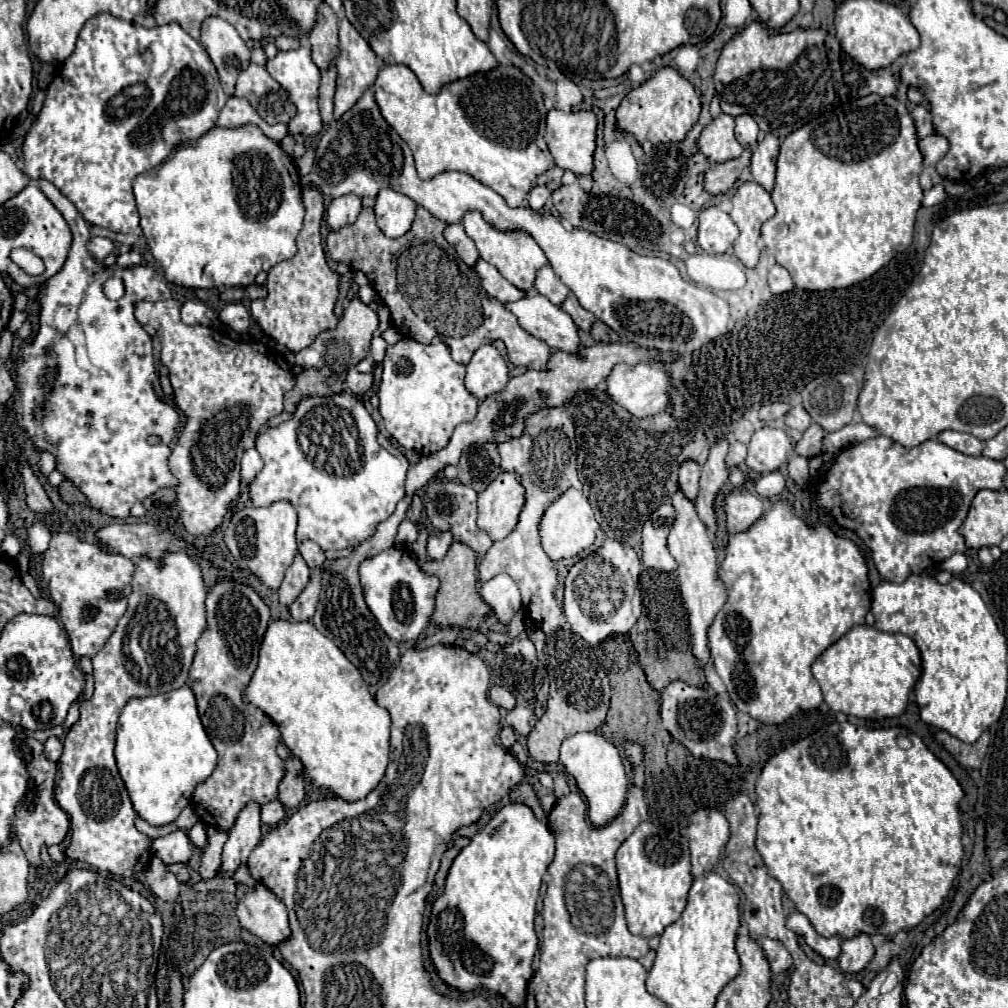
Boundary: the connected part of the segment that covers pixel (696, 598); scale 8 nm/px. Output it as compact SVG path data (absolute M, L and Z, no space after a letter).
M677 489L675 493L671 493L671 505L675 509L675 519L667 537L667 547L673 555L673 559L679 563L679 587L681 587L681 597L683 603L689 611L689 627L693 633L693 655L705 665L711 665L709 659L709 649L707 649L707 629L715 617L715 613L723 607L727 593L723 589L723 583L717 577L717 553L713 549L711 537L707 533L707 527L703 525L703 521L699 521L699 515L695 513L695 505L693 501L687 501L687 497L683 497L683 491Z

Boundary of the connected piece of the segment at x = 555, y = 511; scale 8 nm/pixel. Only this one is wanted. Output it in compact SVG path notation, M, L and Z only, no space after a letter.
M567 489L563 495L559 495L543 513L541 525L539 525L539 535L545 553L553 559L569 559L581 553L585 547L589 547L595 541L595 533L599 529L599 523L595 521L593 509L587 501L587 497L579 489Z

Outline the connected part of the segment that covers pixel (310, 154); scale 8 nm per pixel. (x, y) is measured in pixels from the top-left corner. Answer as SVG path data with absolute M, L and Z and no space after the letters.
M307 149L301 158L295 160L300 176L305 176L310 173L314 161L315 151L313 149Z

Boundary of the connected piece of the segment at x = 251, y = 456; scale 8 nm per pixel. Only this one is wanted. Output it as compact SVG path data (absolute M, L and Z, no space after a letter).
M257 449L245 451L245 455L243 455L243 467L241 467L241 479L243 479L243 483L251 483L261 467L263 467L263 461L261 461Z

